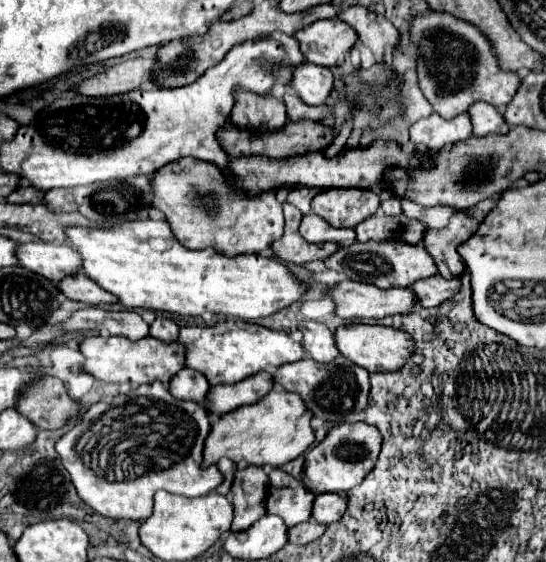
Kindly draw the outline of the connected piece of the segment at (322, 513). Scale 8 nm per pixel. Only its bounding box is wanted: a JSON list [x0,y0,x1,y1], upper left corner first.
[312,493,346,525]

